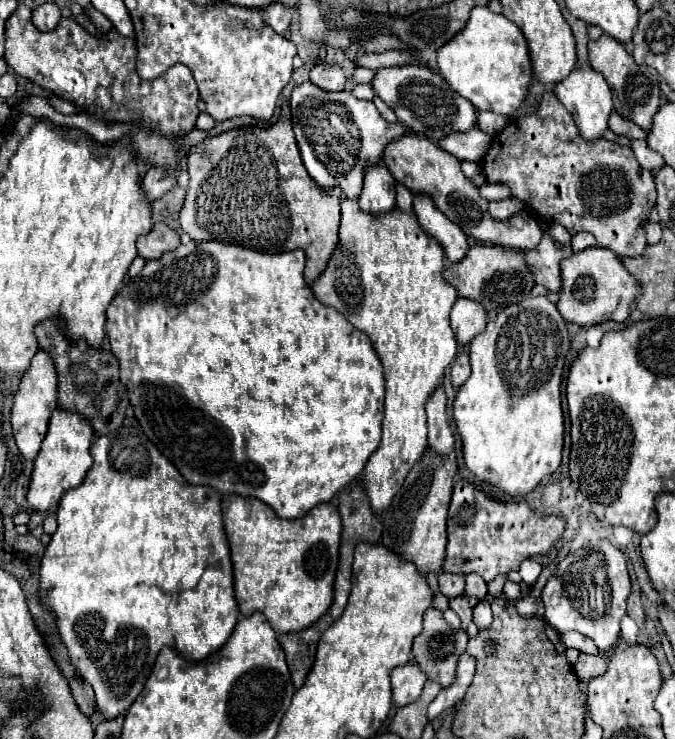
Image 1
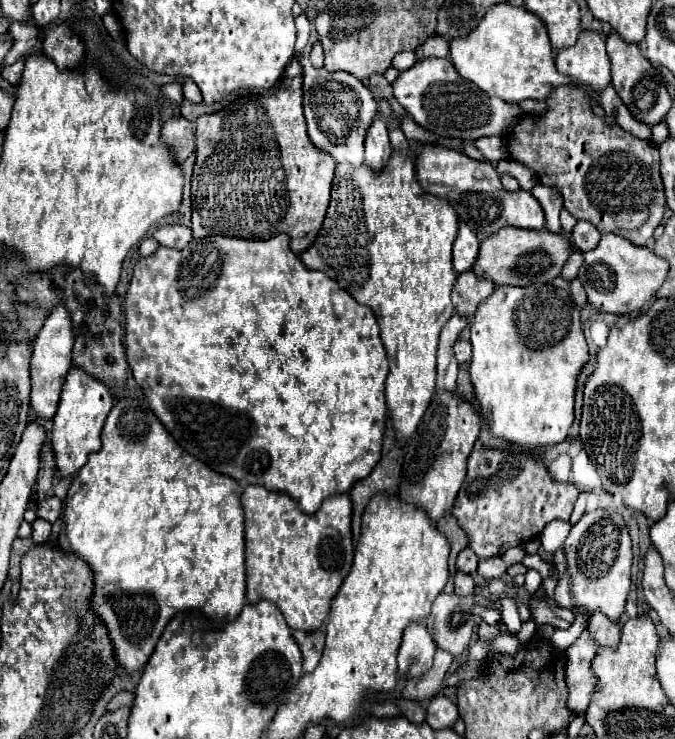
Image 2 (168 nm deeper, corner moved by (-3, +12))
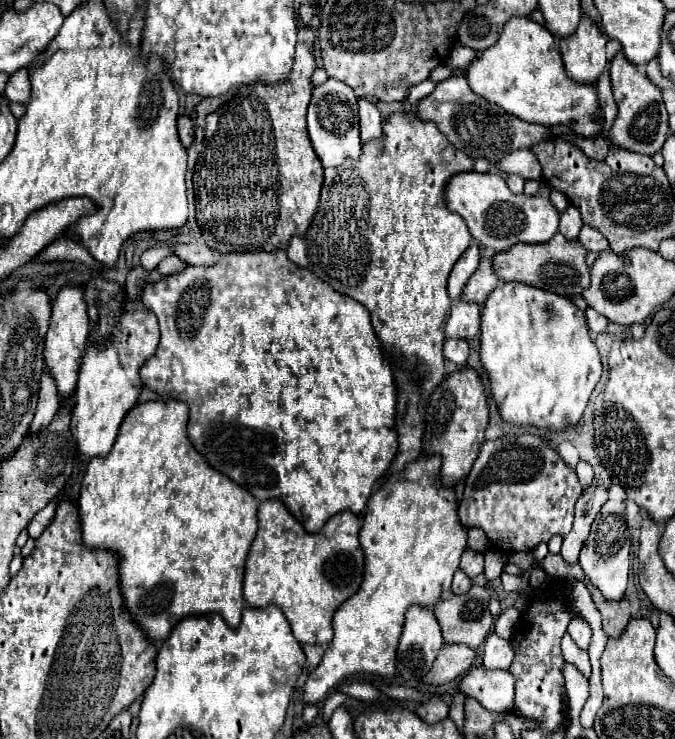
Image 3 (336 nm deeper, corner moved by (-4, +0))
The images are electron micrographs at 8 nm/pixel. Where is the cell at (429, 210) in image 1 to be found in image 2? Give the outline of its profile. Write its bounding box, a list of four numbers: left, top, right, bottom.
[454,222,478,272]

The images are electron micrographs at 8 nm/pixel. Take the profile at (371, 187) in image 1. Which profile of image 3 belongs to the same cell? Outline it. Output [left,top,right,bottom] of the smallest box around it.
[359,98,383,142]

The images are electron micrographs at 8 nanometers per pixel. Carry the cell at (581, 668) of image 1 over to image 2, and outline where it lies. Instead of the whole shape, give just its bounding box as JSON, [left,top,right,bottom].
[588,614,620,648]

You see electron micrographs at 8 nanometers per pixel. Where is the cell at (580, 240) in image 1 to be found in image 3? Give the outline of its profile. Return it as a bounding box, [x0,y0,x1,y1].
[579,226,609,252]

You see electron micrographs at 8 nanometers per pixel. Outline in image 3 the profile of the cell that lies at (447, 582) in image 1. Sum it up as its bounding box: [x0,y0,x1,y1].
[459,548,485,578]

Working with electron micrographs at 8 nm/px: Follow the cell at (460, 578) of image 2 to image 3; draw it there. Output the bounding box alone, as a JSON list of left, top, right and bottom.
[451,570,471,594]

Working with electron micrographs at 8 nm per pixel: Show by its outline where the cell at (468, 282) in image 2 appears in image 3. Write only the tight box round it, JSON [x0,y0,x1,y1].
[461,254,501,304]

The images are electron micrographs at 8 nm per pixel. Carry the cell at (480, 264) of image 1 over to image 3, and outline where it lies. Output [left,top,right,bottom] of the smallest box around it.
[493,234,591,296]

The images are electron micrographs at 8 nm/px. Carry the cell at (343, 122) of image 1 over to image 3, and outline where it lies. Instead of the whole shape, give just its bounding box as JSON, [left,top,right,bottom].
[307,78,361,166]

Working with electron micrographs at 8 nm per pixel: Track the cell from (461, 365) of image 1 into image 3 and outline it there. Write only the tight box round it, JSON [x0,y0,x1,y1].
[443,338,469,366]

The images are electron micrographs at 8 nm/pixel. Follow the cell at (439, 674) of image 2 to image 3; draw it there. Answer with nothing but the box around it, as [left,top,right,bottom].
[425,644,475,684]

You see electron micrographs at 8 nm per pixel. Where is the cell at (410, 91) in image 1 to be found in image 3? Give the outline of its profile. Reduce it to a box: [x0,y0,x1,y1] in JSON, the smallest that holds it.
[419,74,551,162]

